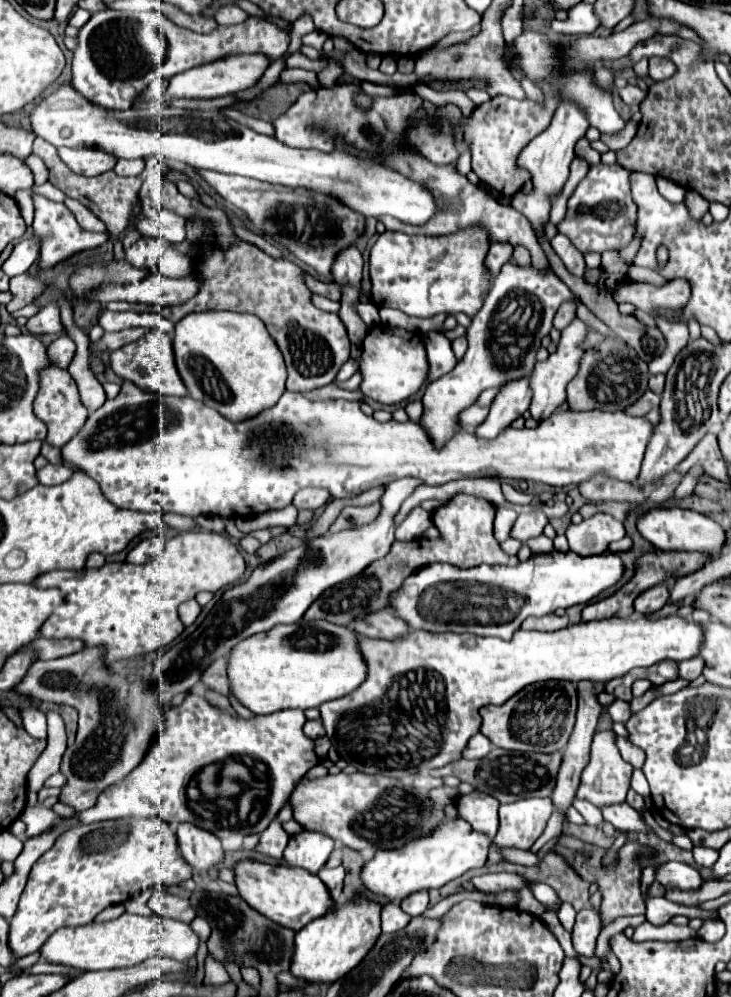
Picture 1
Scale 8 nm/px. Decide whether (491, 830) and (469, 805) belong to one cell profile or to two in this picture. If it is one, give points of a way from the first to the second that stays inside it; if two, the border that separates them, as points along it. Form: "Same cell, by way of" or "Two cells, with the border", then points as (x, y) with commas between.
Same cell, by way of (484, 815)

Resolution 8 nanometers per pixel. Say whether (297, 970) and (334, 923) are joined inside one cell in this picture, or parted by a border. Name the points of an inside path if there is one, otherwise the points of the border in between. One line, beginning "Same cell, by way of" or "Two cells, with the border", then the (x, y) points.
Same cell, by way of (298, 969)

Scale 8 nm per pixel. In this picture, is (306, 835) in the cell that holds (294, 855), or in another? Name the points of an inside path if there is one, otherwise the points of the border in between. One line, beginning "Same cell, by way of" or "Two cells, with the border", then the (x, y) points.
Same cell, by way of (297, 853)

